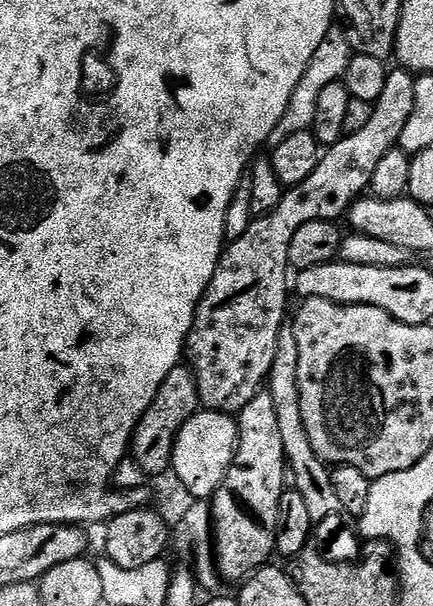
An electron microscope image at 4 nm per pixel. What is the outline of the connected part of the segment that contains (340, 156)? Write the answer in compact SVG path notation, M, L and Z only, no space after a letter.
M389 70L386 89L382 89L382 97L374 104L372 116L370 121L366 121L365 127L331 144L321 154L318 169L314 169L314 173L302 181L302 185L285 190L282 201L278 201L278 209L253 218L246 233L225 246L214 277L196 307L194 325L186 344L186 363L196 378L196 389L203 410L239 416L240 410L267 384L268 374L274 365L274 353L278 349L278 337L286 325L284 314L288 311L288 291L290 295L290 237L294 237L294 233L298 233L298 229L302 229L302 225L307 225L309 221L343 220L356 200L371 188L374 169L382 162L382 157L386 157L386 153L390 153L399 144L402 129L410 119L410 112L414 109L416 81L417 76L411 71Z

